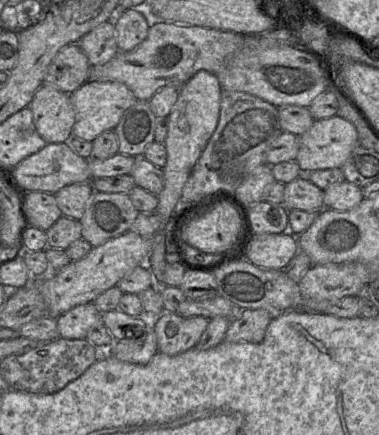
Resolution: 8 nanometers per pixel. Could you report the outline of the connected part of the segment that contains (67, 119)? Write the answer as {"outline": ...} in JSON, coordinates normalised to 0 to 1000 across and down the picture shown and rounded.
{"outline":[[[111,193],[71,246],[84,255],[98,306],[124,331],[182,326],[198,283],[198,251],[182,216],[153,207],[137,195]]]}

